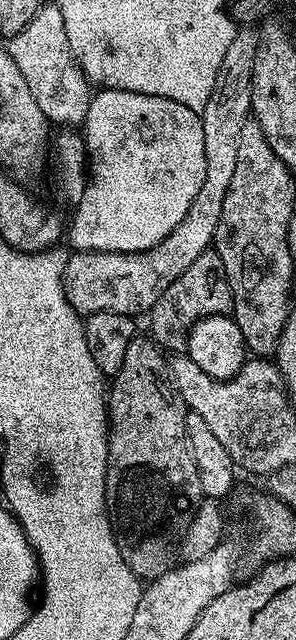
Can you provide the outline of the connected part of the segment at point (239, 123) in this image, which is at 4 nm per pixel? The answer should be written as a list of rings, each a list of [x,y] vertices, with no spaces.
[[[253,28],[238,29],[235,40],[223,56],[215,88],[207,104],[199,112],[203,124],[203,148],[207,152],[207,176],[203,176],[203,188],[191,202],[187,216],[155,248],[138,254],[119,252],[91,252],[83,250],[68,255],[65,268],[65,290],[71,308],[81,316],[95,312],[115,312],[130,316],[144,315],[155,300],[187,272],[198,256],[213,246],[213,238],[219,228],[219,216],[223,216],[223,200],[227,200],[227,188],[231,188],[231,176],[235,173],[235,159],[239,153],[239,132],[251,117],[251,88],[255,56],[259,52],[260,33]]]

